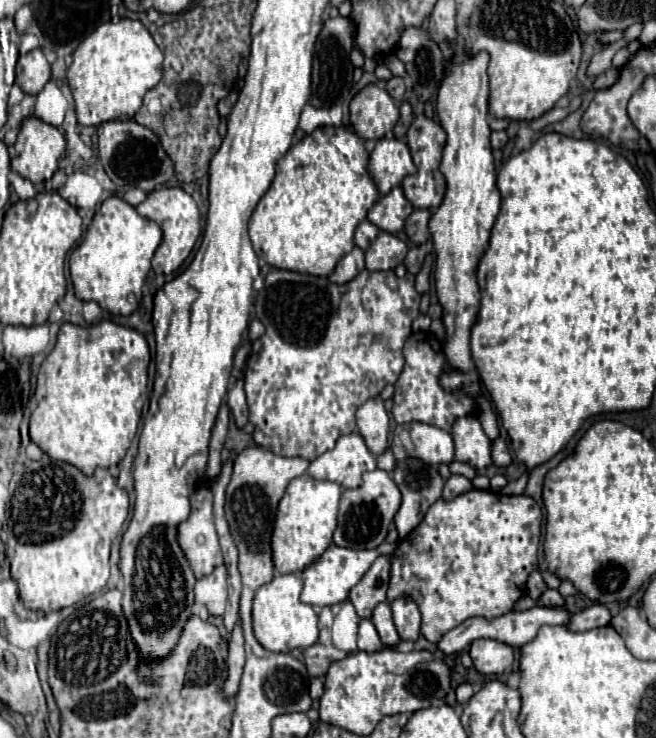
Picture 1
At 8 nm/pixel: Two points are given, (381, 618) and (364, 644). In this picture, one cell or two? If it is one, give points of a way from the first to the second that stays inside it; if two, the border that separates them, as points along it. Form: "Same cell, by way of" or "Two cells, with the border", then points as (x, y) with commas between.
Two cells, with the border (370, 619), (370, 621), (375, 625), (375, 628), (377, 629), (377, 632), (379, 633), (379, 636), (381, 637), (383, 644), (385, 644), (387, 648)

